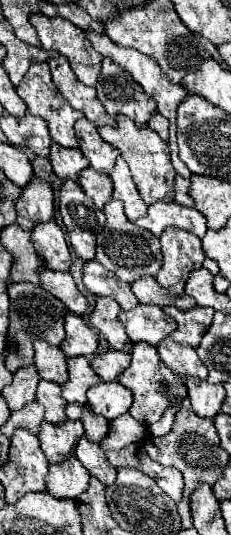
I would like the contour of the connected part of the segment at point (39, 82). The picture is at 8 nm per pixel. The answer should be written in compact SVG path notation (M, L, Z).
M46 61L36 63L28 69L26 77L16 87L16 93L24 99L30 113L46 119L48 129L50 129L50 137L52 137L54 143L58 143L62 147L78 147L78 141L76 141L76 135L74 135L74 123L78 119L82 119L84 115L82 115L82 111L76 111L74 107L70 107L70 103L62 95L58 95L58 89L54 87L52 77L50 77L50 69L46 67Z

